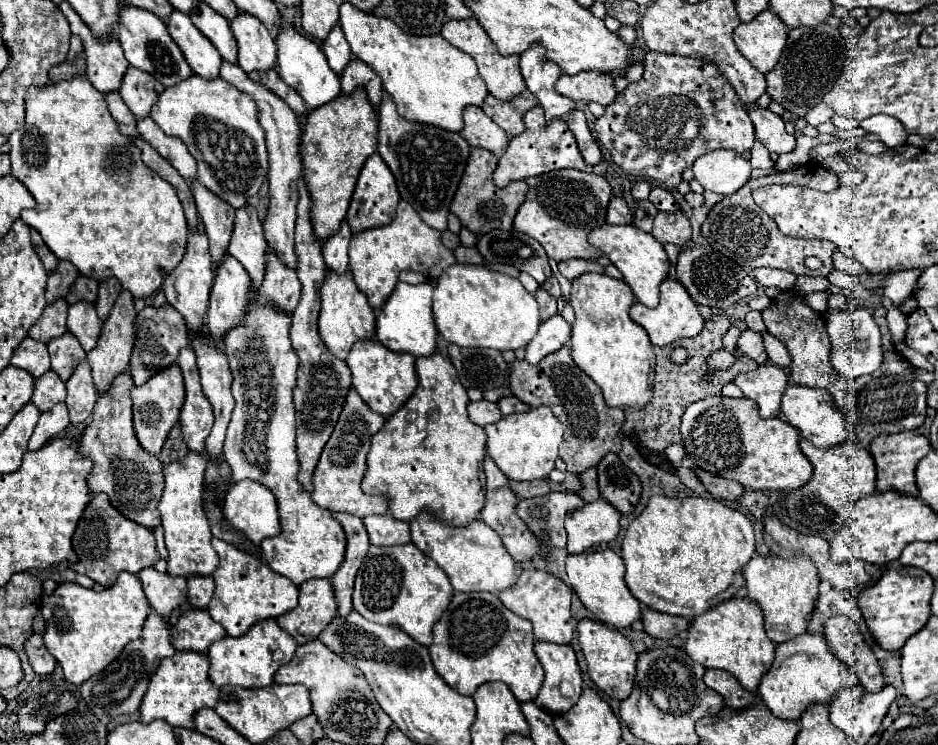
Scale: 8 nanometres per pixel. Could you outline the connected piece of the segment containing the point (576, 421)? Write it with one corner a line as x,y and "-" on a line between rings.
569,346
559,348
535,366
527,360
515,360
511,364
509,388
521,402
531,408
541,404
553,408
553,414
565,426
559,456
567,464
567,472
581,474
589,466
597,466
607,452
619,454
621,426
625,422
625,414
621,408
609,408
605,404
599,386
573,362

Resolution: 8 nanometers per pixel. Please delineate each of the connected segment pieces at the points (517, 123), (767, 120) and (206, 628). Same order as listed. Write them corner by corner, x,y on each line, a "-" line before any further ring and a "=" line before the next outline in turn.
523,92
519,96
515,96
511,102
499,102
495,96
487,94
485,102
483,102
483,112
495,122
499,124
509,136
517,136
525,130
523,126
523,114
537,106
537,98
531,92
=
749,104
745,110
755,126
755,140
759,140
769,152
783,154
795,148
795,136
785,132
781,116
773,114
769,108
759,108
757,104
=
187,610
173,626
171,642
177,650
207,652
211,642
223,638
223,626
209,618
207,610

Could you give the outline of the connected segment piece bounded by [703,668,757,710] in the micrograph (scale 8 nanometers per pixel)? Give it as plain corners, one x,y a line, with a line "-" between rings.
709,668
709,670
705,672
705,676
703,676
703,682
705,682
709,688
713,688
715,692
719,692
719,694
723,696
725,704
727,704
729,708
735,708
735,710
747,708
747,706
751,706
751,704
757,700
757,696
755,696
753,692
745,690
745,688
737,682
737,678
731,676
729,672
725,672
725,670

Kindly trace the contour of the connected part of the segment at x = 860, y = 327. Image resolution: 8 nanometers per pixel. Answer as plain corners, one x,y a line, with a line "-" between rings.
865,308
855,310
829,310
825,314
825,328
831,338
831,364
845,378
857,378
863,374
871,374
879,368
883,360
881,350
881,332
873,322
873,316

